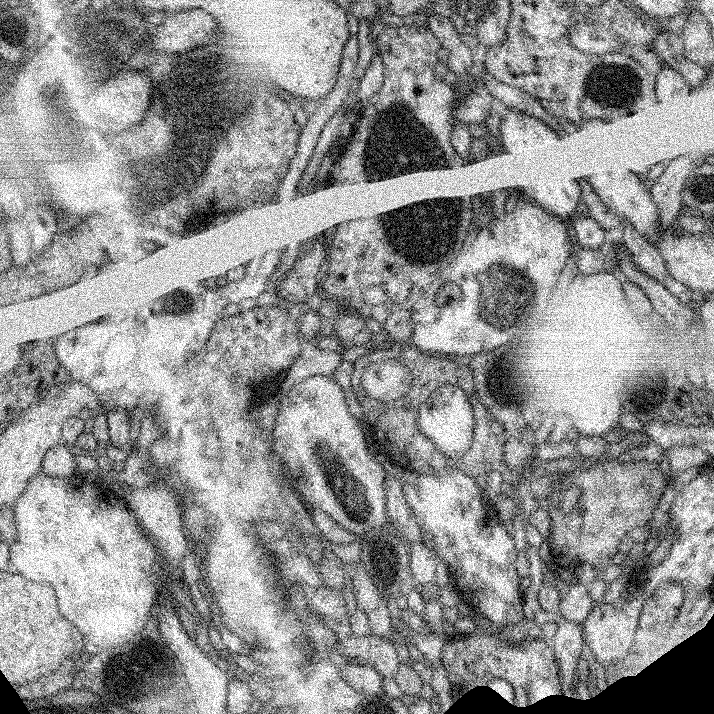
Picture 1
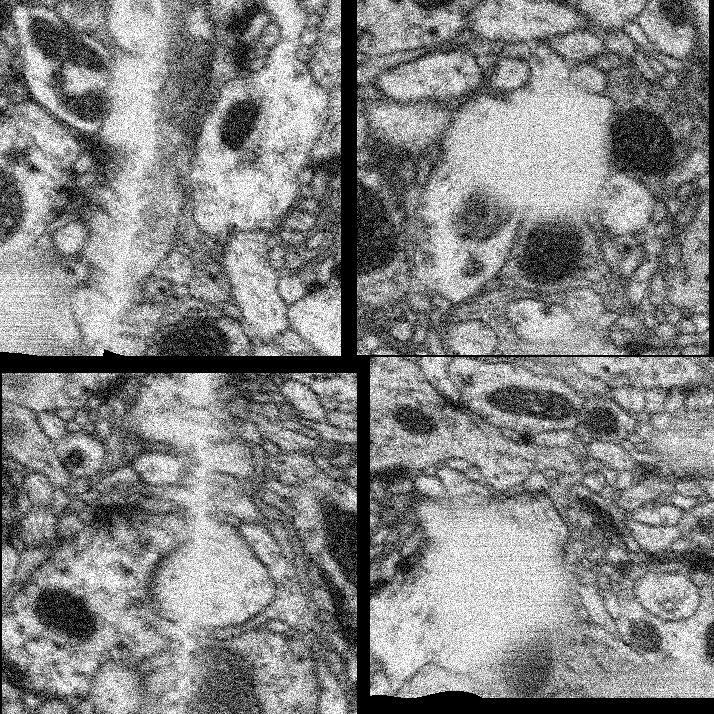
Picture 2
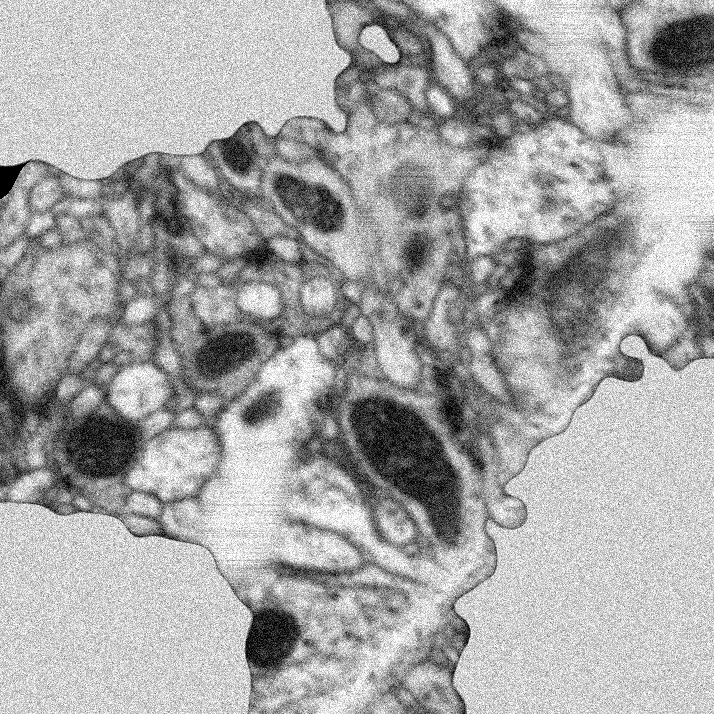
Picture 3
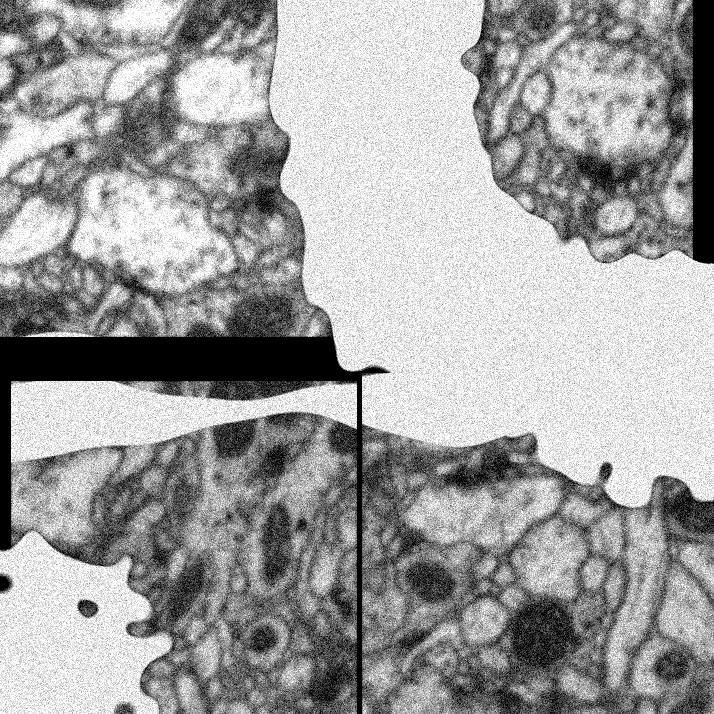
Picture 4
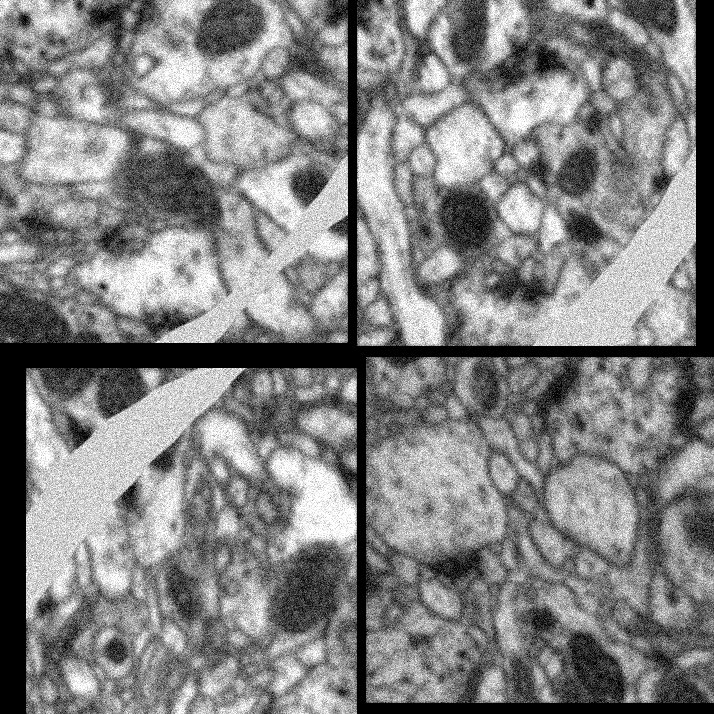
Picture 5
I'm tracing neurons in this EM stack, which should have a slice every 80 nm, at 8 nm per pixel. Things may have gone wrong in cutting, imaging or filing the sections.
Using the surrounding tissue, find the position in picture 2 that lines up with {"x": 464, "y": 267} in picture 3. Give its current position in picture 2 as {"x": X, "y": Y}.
{"x": 287, "y": 36}

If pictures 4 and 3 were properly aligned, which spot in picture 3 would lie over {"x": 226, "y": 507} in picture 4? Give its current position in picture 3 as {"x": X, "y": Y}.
{"x": 353, "y": 157}

